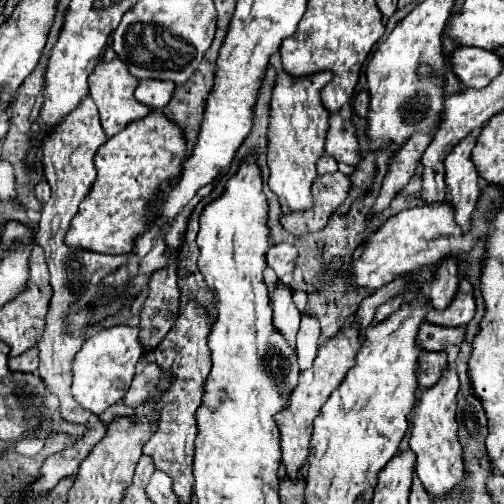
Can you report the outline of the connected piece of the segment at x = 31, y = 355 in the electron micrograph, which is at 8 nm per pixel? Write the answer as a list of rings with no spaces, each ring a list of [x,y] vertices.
[[[31,348],[31,350],[23,352],[23,354],[17,356],[17,358],[9,358],[9,368],[11,368],[13,372],[31,372],[31,374],[35,374],[37,364],[39,364],[37,348]]]

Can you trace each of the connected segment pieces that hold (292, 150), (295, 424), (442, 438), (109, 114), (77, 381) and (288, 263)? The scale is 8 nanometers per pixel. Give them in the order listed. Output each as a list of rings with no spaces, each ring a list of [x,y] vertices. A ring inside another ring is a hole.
[[[331,70],[309,74],[303,78],[277,74],[267,130],[267,166],[269,166],[269,188],[287,200],[291,210],[311,208],[311,180],[315,180],[315,162],[323,156],[327,136],[329,112],[321,104],[321,88],[331,80]]]
[[[359,324],[343,326],[333,338],[323,342],[317,350],[317,356],[313,360],[313,366],[303,370],[299,376],[299,384],[289,396],[287,406],[283,412],[277,414],[277,424],[281,432],[281,452],[283,452],[283,464],[287,468],[287,476],[291,480],[297,478],[297,472],[301,466],[305,466],[309,456],[309,440],[313,430],[313,420],[319,416],[321,406],[327,402],[333,388],[337,388],[343,382],[343,376],[353,368],[353,356],[359,350]]]
[[[445,368],[441,378],[431,388],[427,388],[417,396],[417,404],[411,414],[409,446],[417,458],[415,462],[417,476],[431,496],[445,496],[463,478],[463,458],[461,458],[461,448],[457,440],[457,422],[455,422],[457,390],[459,390],[459,378],[455,370]]]
[[[107,48],[105,56],[101,58],[101,62],[95,66],[95,70],[89,76],[89,96],[95,100],[95,104],[99,108],[101,126],[109,138],[115,136],[119,130],[123,130],[127,124],[141,120],[151,112],[149,106],[143,106],[135,100],[133,92],[135,92],[137,84],[139,84],[139,80],[129,74],[125,62],[115,54],[113,48]]]
[[[123,324],[107,328],[107,330],[99,330],[91,338],[87,338],[83,348],[75,354],[73,396],[91,414],[99,416],[117,400],[121,400],[125,392],[129,390],[131,380],[135,376],[135,366],[143,354],[143,348],[139,348],[137,336],[139,336],[139,328],[131,328]]]
[[[277,244],[267,250],[267,266],[275,270],[277,278],[293,272],[297,260],[297,248],[293,244]]]

